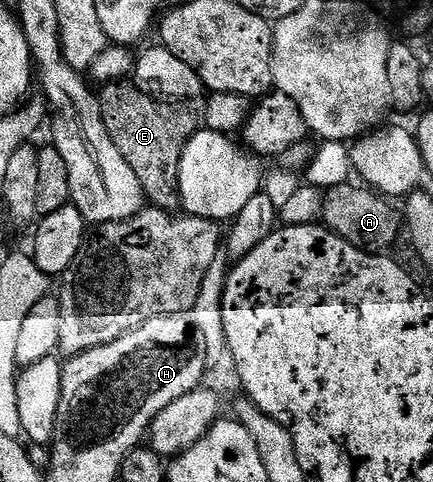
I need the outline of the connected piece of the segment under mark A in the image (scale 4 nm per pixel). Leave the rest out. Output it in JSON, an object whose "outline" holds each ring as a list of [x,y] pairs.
{"outline":[[[348,182],[328,189],[323,196],[323,223],[339,238],[351,242],[364,252],[385,254],[389,247],[402,235],[403,220],[398,209],[393,209],[386,197],[378,194],[372,187],[362,186],[360,183]]]}

